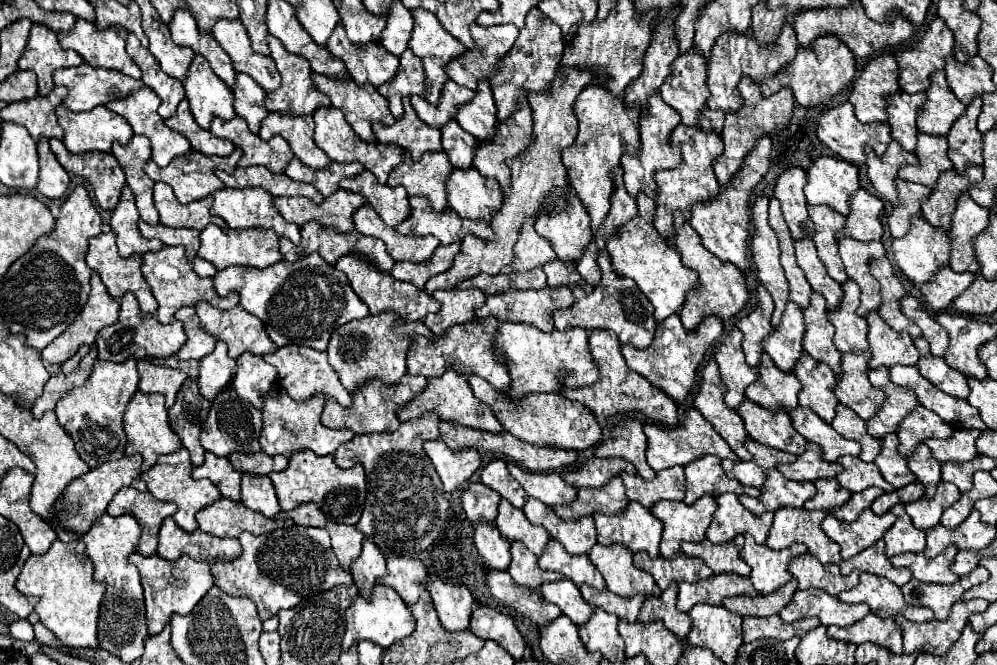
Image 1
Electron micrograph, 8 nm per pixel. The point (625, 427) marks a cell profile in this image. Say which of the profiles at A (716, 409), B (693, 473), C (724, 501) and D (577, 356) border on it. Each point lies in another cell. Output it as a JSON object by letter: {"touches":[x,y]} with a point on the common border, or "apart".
{"A":"apart","B":"apart","C":"apart","D":"apart"}

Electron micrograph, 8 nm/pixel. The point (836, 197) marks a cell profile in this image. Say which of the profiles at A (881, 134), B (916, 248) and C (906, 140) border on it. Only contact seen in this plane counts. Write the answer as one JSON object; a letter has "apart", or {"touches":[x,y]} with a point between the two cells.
{"A":{"touches":[846,160]},"B":"apart","C":"apart"}

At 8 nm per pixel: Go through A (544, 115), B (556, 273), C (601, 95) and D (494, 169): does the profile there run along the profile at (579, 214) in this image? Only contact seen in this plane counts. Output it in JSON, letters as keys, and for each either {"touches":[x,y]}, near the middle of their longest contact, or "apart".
{"A":{"touches":[558,212]},"B":{"touches":[565,262]},"C":{"touches":[584,209]},"D":"apart"}

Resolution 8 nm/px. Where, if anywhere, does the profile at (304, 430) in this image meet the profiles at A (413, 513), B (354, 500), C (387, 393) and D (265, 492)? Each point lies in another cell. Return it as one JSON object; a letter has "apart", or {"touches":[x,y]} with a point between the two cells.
{"A":{"touches":[343,443]},"B":{"touches":[312,452]},"C":{"touches":[331,427]},"D":"apart"}

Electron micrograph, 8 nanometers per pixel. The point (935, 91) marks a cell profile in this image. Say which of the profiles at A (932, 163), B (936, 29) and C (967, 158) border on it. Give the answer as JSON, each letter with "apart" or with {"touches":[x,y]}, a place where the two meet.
{"A":{"touches":[932,134]},"B":{"touches":[931,75]},"C":{"touches":[956,120]}}

